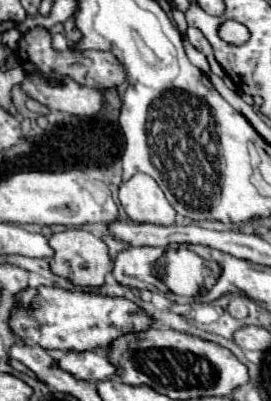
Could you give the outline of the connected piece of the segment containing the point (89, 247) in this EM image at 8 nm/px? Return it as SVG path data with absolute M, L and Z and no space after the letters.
M67 228L53 234L49 238L49 246L55 250L51 258L51 270L79 286L101 286L105 282L105 274L111 272L111 256L107 244L83 228Z

